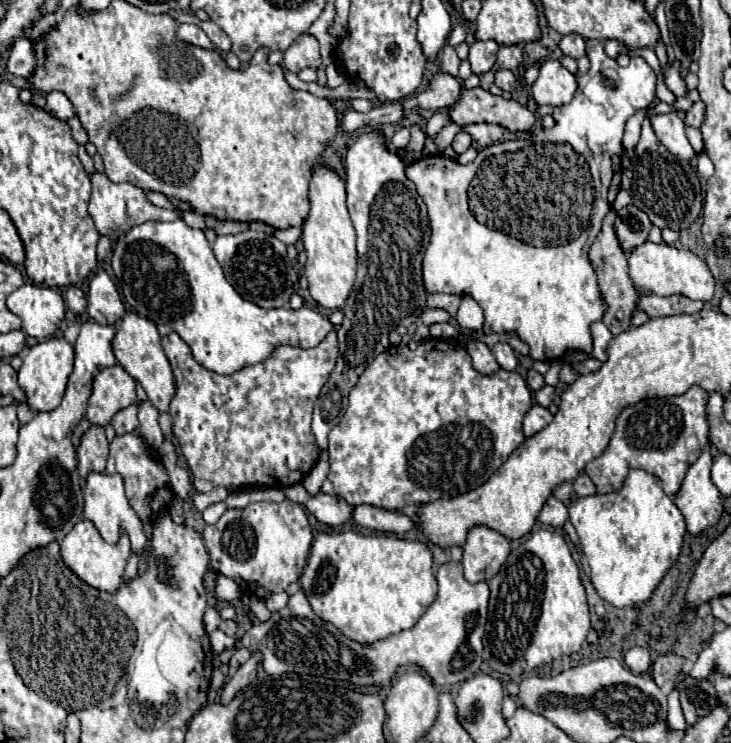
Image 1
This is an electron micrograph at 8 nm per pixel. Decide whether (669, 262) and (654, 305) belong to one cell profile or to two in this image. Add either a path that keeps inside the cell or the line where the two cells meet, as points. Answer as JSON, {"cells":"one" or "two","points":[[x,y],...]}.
{"cells":"two","points":[[640,292],[654,293],[658,296],[663,297],[673,295],[687,296],[692,300],[699,300],[700,302],[704,303]]}

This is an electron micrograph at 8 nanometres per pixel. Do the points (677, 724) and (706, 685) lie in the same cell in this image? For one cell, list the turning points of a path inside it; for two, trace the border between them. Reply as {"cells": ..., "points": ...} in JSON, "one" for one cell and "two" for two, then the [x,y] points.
{"cells":"two","points":[[671,688],[676,689],[678,691],[679,701],[687,725]]}

